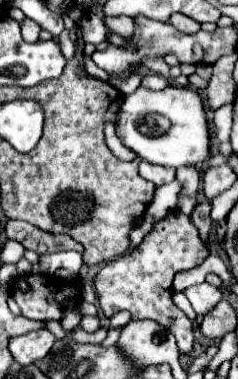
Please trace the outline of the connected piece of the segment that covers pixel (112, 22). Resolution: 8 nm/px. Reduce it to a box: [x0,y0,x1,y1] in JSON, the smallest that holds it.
[105,17,135,39]

